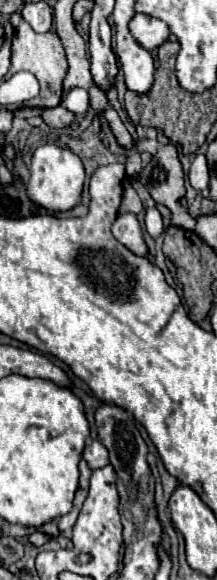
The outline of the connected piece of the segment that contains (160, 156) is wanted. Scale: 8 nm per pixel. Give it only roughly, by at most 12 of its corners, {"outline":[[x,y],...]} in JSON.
{"outline":[[163,146],[137,180],[172,225],[194,231],[179,204],[185,182],[175,146]]}

